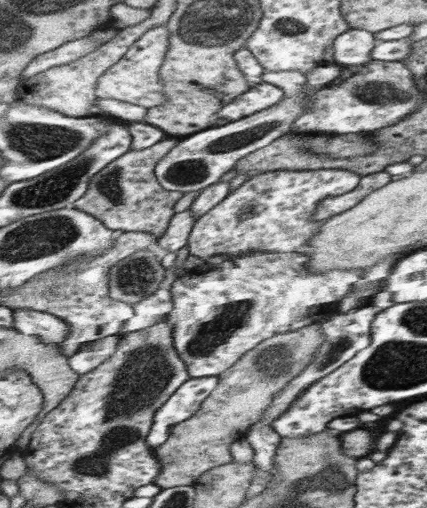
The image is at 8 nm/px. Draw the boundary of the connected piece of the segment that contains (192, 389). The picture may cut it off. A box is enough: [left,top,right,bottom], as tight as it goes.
[149,377,217,447]

